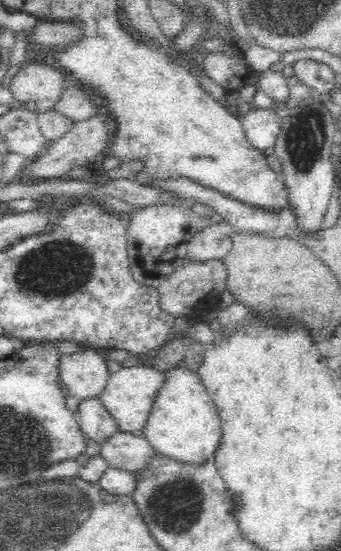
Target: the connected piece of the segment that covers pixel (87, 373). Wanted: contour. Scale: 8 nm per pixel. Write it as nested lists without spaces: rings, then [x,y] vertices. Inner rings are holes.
[[[79,349],[61,358],[60,381],[67,394],[81,401],[99,399],[111,372],[107,358],[94,349]]]

